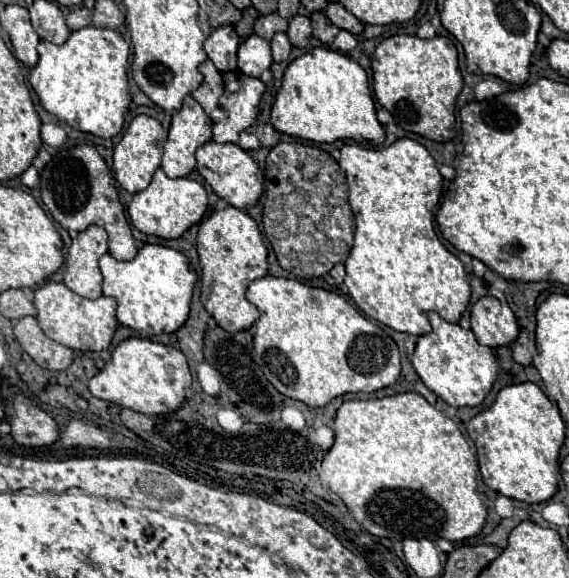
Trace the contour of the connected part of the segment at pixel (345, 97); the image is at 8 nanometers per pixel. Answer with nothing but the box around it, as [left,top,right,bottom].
[271,47,385,145]

